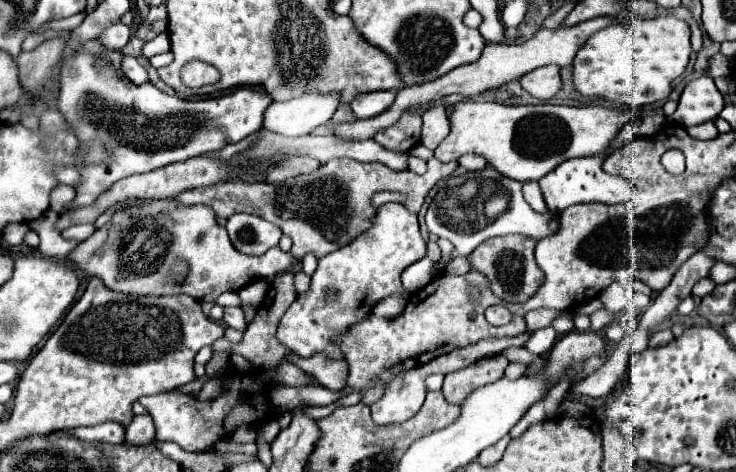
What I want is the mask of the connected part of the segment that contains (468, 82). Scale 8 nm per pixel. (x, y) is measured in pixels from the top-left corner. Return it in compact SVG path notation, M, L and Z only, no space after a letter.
M602 16L602 18L592 18L592 20L586 20L578 26L572 26L572 28L566 28L566 26L558 26L556 30L540 30L538 34L534 34L532 40L520 44L520 46L514 46L514 44L486 44L482 56L472 62L472 64L466 64L466 66L458 66L454 70L450 70L448 74L444 74L442 78L438 80L432 80L432 82L426 82L426 84L420 84L420 86L408 86L408 88L402 88L398 90L398 96L394 100L394 104L382 112L380 116L374 116L374 118L368 118L368 120L354 120L354 122L346 122L346 124L336 124L334 126L334 136L338 140L354 140L354 142L362 142L362 140L370 140L374 138L376 132L388 128L390 124L394 124L396 120L400 120L400 114L406 110L406 108L428 108L430 104L442 100L444 96L450 96L450 94L462 94L462 96L476 96L476 94L482 94L486 90L494 90L494 88L500 88L502 84L510 82L510 80L516 80L520 78L522 74L534 70L534 68L540 68L544 64L556 64L560 68L564 66L570 66L572 64L572 58L576 56L576 52L584 46L584 42L594 34L598 32L600 28L608 26L612 20Z

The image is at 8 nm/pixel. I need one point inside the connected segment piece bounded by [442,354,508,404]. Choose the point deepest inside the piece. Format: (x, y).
(457, 385)

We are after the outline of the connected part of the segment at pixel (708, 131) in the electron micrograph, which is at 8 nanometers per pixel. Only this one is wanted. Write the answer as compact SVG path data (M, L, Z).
M704 122L704 124L692 126L692 128L688 128L686 132L690 132L690 136L694 136L694 138L698 138L698 140L710 140L710 138L718 136L718 130L716 130L714 122Z

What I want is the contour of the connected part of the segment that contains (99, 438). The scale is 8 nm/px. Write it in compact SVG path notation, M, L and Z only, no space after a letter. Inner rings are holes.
M104 422L92 428L74 428L68 430L74 436L78 436L80 440L86 442L108 442L108 444L120 444L124 442L124 426L116 424L116 422Z

